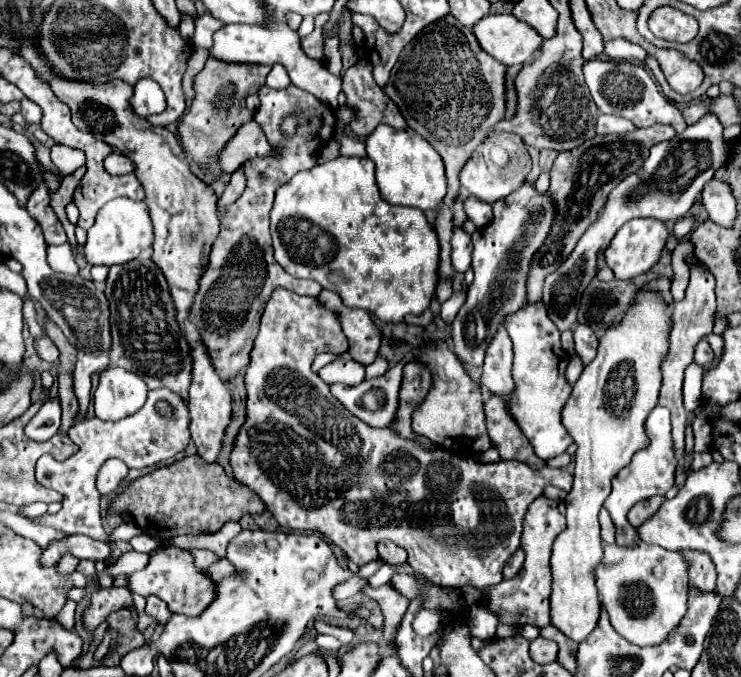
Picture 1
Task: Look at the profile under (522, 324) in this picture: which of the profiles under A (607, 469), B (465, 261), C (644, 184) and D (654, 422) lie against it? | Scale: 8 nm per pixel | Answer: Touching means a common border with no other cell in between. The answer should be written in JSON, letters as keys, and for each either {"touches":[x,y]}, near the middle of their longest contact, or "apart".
{"A":{"touches":[561,419]},"B":"apart","C":{"touches":[549,316]},"D":"apart"}

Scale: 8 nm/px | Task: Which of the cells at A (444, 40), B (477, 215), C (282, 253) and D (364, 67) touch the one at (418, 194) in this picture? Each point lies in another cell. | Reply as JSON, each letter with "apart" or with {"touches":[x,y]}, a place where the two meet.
{"A":{"touches":[441,160]},"B":"apart","C":{"touches":[382,196]},"D":{"touches":[389,126]}}

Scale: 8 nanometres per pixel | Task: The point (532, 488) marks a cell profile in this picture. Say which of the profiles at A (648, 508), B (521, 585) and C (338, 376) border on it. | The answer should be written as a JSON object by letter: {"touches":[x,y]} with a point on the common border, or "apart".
{"A":"apart","B":{"touches":[523,517]},"C":{"touches":[323,379]}}

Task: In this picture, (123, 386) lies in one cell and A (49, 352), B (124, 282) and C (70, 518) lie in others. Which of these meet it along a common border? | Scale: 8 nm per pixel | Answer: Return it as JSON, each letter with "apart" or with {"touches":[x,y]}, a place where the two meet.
{"A":"apart","B":{"touches":[132,372]},"C":{"touches":[125,417]}}

